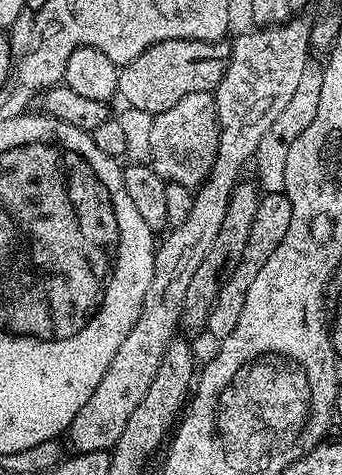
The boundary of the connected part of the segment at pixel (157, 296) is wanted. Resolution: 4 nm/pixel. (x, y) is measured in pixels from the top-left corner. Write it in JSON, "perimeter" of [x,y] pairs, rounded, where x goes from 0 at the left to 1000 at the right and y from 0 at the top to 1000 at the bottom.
{"perimeter":[[[860,34],[842,46],[737,59],[678,82],[652,168],[640,168],[635,187],[620,192],[640,269],[629,345],[617,345],[617,362],[573,394],[547,463],[503,478],[480,495],[485,501],[456,512],[442,600],[430,604],[430,623],[418,623],[406,674],[395,691],[371,699],[371,716],[348,724],[348,741],[325,749],[325,766],[313,783],[301,783],[301,800],[289,800],[278,825],[266,825],[266,842],[231,859],[219,884],[202,895],[196,924],[222,954],[327,949],[348,918],[360,918],[383,867],[395,867],[406,842],[430,834],[430,817],[442,817],[482,726],[500,716],[503,695],[532,676],[547,606],[558,606],[558,589],[570,589],[570,564],[594,556],[617,505],[640,497],[640,472],[652,472],[675,404],[708,373],[705,356],[725,345],[728,331],[737,335],[754,322],[760,297],[781,286],[792,261],[868,192],[886,139],[909,120],[904,78],[912,57],[901,36]]]}

